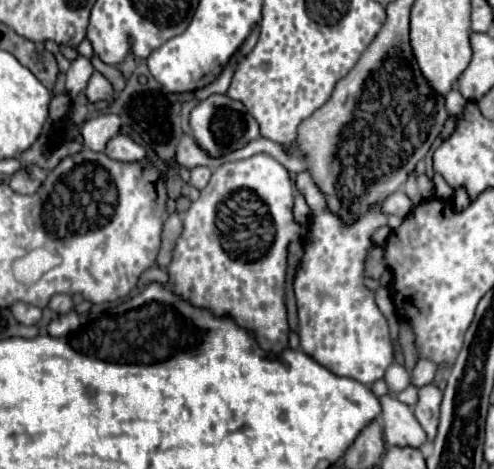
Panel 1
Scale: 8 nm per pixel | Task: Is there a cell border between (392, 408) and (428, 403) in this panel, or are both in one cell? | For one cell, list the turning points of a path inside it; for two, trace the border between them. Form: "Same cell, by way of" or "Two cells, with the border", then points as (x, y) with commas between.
Two cells, with the border (412, 406), (413, 413), (415, 414), (417, 421), (419, 421), (421, 427), (423, 427), (423, 429), (425, 430), (427, 436), (426, 445)

